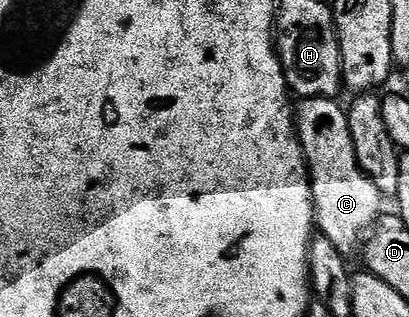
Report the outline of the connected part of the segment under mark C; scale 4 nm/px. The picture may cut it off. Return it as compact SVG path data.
M327 96L302 99L296 105L295 119L297 137L309 167L316 231L327 237L341 256L352 258L356 252L358 255L363 241L382 215L383 193L363 174L351 142L348 111L337 103L336 99Z

